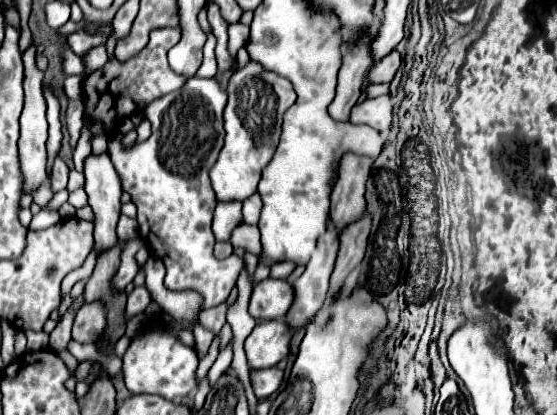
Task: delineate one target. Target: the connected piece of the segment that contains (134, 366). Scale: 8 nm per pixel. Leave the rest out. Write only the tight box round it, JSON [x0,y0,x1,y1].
[123,331,199,399]

